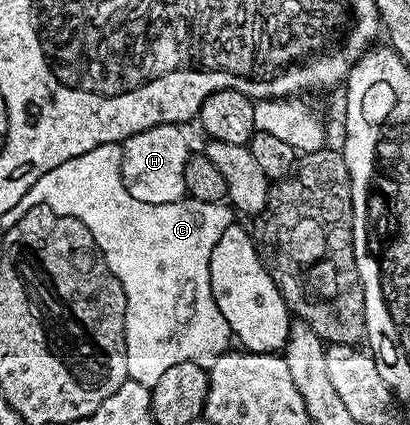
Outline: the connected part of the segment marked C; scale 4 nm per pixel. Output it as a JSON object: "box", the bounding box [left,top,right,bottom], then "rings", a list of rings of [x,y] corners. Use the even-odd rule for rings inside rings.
{"box":[20,144,235,390],"rings":[[[100,144],[95,146],[95,150],[87,150],[87,154],[79,154],[79,158],[71,158],[67,162],[63,162],[63,166],[55,166],[55,170],[43,174],[43,178],[39,178],[39,182],[35,182],[35,186],[26,188],[20,207],[26,209],[45,204],[51,210],[55,210],[55,214],[75,218],[79,222],[83,222],[83,226],[87,226],[87,230],[91,230],[91,238],[95,238],[95,242],[111,270],[111,274],[115,274],[115,278],[119,278],[119,282],[123,286],[123,294],[127,298],[127,314],[125,315],[127,374],[130,380],[139,382],[151,390],[155,386],[155,382],[159,382],[160,376],[169,367],[175,366],[179,362],[191,362],[192,360],[209,362],[230,351],[230,328],[227,324],[227,319],[223,318],[223,314],[220,313],[218,306],[216,306],[215,298],[212,297],[212,290],[209,285],[208,263],[211,262],[211,252],[216,242],[219,241],[220,235],[227,230],[229,224],[234,223],[235,212],[225,202],[197,201],[192,198],[186,198],[184,200],[176,200],[170,204],[152,204],[151,202],[139,202],[139,198],[131,198],[131,194],[127,194],[127,190],[121,181],[121,149],[121,144]]]}

